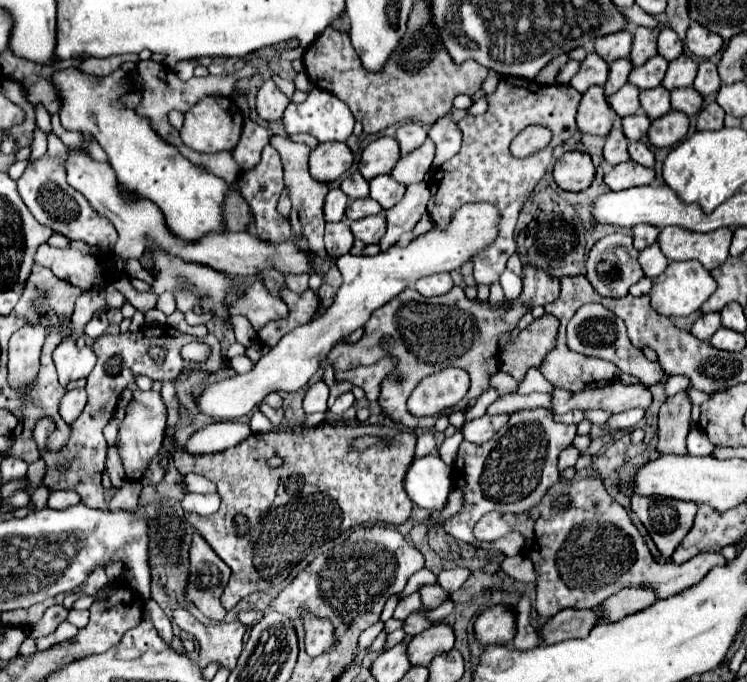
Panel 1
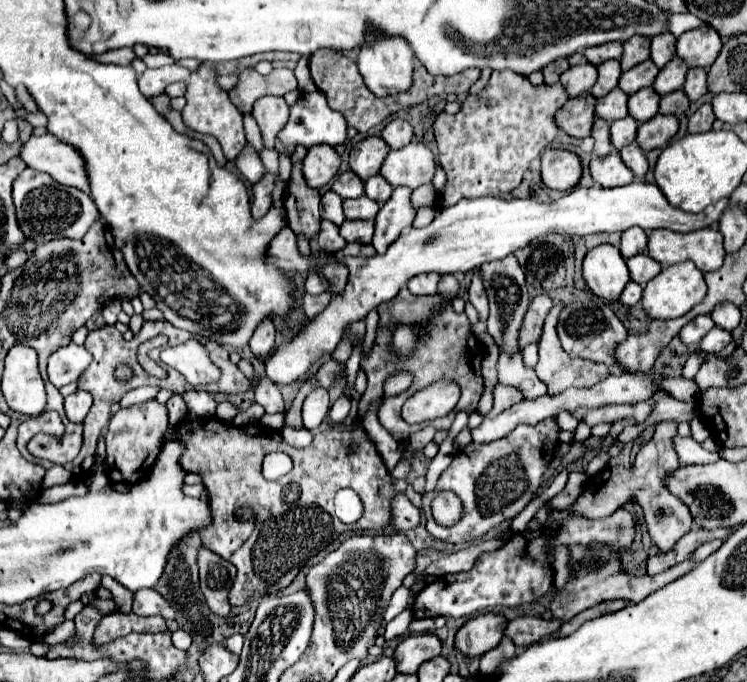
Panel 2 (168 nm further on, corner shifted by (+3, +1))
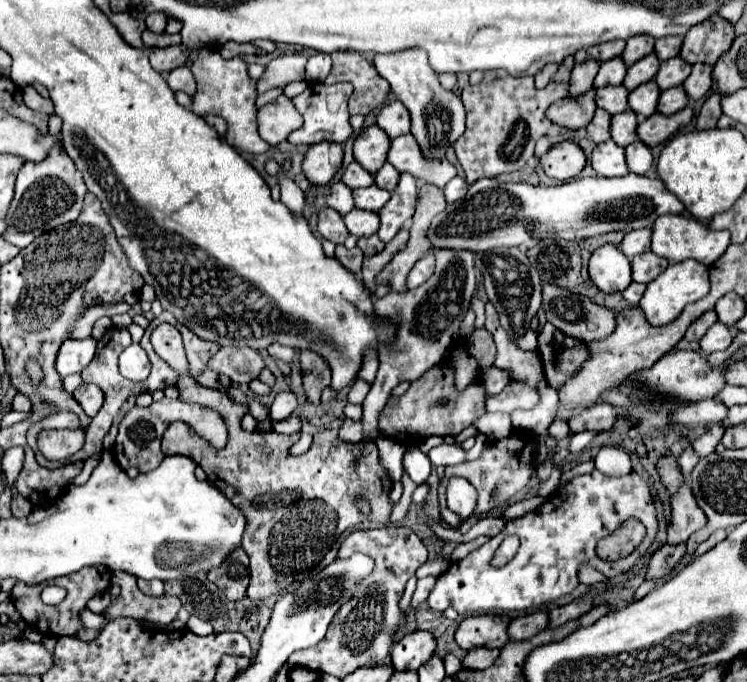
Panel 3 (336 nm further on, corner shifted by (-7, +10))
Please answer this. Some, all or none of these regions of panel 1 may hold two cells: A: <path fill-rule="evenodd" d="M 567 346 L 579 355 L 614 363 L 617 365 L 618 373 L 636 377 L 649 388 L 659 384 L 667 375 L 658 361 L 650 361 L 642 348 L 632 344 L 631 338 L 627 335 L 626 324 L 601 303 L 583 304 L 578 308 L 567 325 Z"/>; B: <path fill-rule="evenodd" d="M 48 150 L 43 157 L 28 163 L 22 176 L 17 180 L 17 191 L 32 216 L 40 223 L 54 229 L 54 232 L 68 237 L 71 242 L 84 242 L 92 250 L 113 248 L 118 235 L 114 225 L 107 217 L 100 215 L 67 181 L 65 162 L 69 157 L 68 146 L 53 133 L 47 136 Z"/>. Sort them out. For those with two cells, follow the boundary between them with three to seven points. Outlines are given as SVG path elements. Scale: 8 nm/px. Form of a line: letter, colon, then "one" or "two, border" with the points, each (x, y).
A: one
B: one

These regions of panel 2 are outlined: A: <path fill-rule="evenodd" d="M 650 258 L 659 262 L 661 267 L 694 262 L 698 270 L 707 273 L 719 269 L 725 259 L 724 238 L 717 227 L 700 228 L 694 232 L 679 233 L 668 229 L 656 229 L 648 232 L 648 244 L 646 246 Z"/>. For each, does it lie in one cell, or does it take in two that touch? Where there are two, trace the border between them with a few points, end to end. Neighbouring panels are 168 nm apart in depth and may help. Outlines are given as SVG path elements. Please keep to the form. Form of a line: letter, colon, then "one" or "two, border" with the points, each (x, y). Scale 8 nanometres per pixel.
A: one

